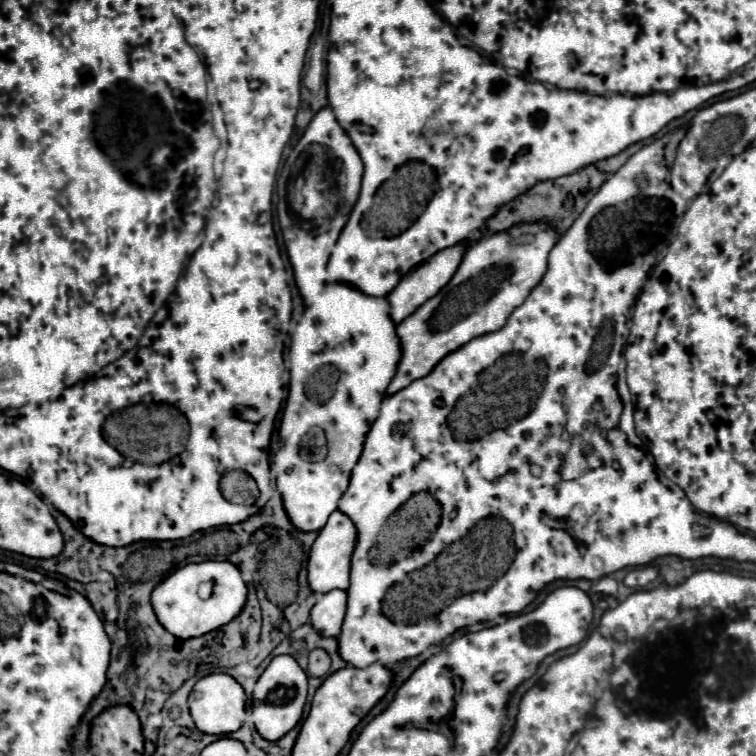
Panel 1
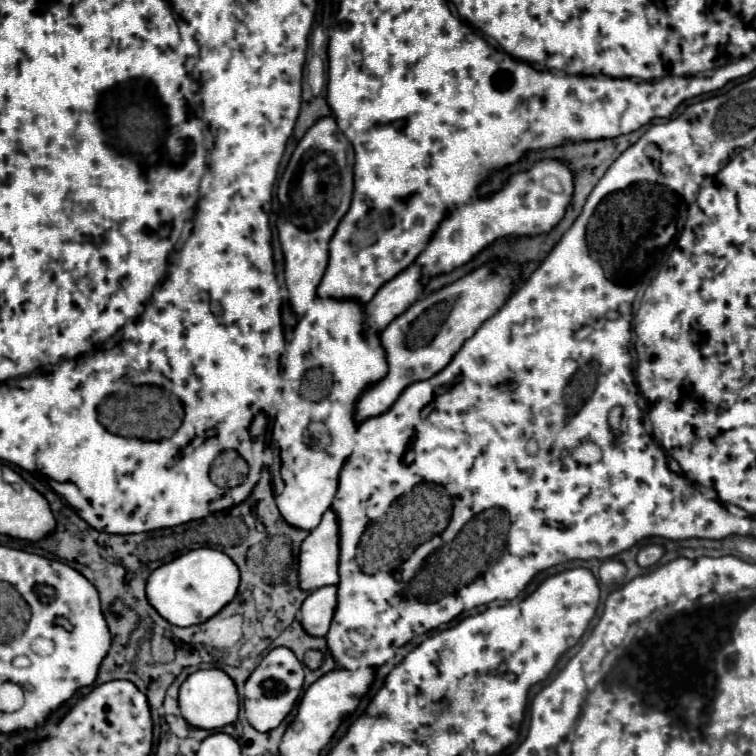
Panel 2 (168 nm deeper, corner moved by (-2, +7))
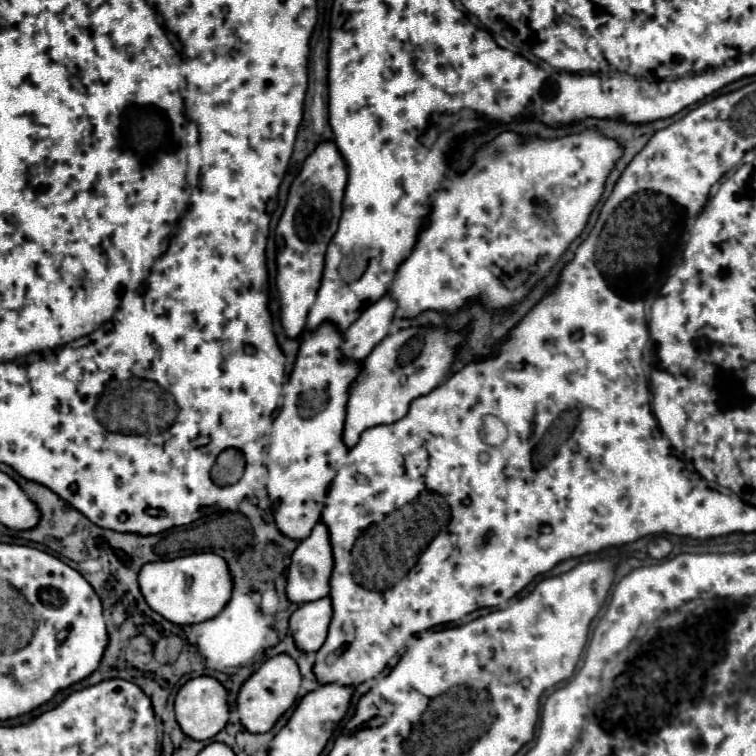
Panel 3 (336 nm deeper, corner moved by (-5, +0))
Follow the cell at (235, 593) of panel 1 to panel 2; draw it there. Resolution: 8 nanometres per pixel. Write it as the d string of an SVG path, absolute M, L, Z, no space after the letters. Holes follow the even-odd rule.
M196 548L156 568L146 580L146 596L156 612L170 624L192 626L206 622L232 602L238 592L238 582L238 566L224 552L214 548Z

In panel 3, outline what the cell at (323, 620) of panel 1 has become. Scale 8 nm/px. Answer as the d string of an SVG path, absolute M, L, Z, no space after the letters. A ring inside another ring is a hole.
M323 597L311 603L303 603L289 619L289 631L297 647L305 653L315 653L327 639L327 627L331 623L331 599Z

